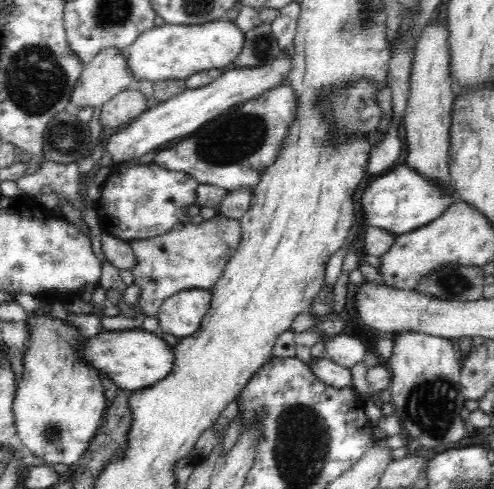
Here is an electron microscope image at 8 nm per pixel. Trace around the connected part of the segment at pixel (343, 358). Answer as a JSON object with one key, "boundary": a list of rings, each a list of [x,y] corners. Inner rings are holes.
{"boundary":[[[344,334],[338,335],[332,340],[326,340],[325,347],[326,357],[346,368],[352,368],[362,362],[369,349],[359,339]]]}

